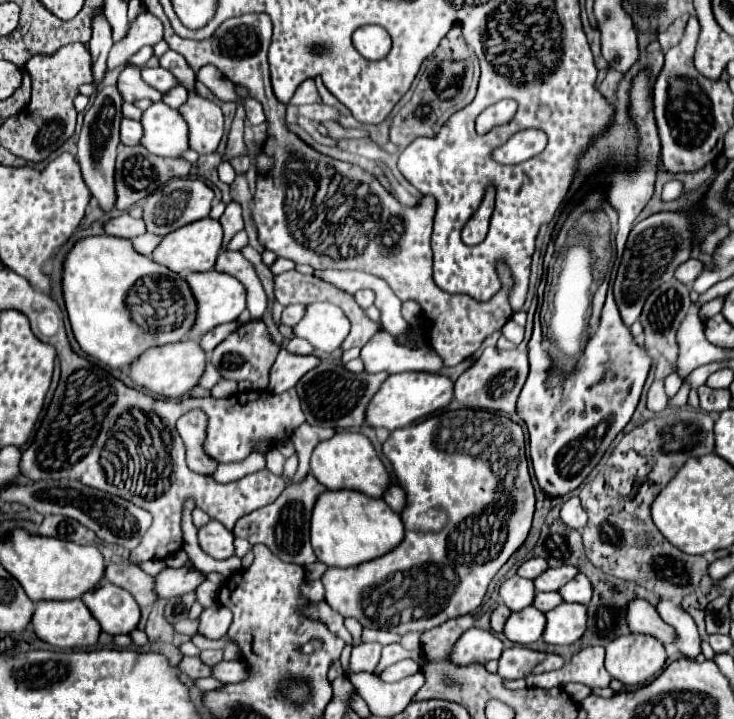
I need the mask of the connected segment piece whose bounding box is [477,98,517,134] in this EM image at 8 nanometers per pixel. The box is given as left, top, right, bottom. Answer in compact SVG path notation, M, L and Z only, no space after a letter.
M499 100L495 104L491 104L489 108L485 108L479 116L477 116L477 132L479 134L485 134L489 132L493 126L499 126L499 124L505 124L513 118L517 110L517 102L515 100Z

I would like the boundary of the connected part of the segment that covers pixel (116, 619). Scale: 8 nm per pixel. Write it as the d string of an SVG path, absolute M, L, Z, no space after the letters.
M101 580L99 588L83 594L81 600L107 634L129 634L139 624L141 612L135 598L107 580Z

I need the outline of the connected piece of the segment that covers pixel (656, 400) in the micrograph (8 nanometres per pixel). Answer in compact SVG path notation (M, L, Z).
M655 380L655 382L651 384L649 392L647 392L647 408L649 408L651 412L659 414L659 412L665 410L667 400L669 400L669 398L667 398L667 394L665 394L665 390L663 390L663 380Z

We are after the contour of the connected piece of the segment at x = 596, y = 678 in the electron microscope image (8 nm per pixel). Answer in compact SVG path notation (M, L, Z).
M589 646L577 652L561 670L539 674L539 676L527 676L527 686L539 686L539 688L555 688L565 686L567 682L581 682L589 688L607 688L611 682L611 676L607 674L605 666L605 648L601 646Z

